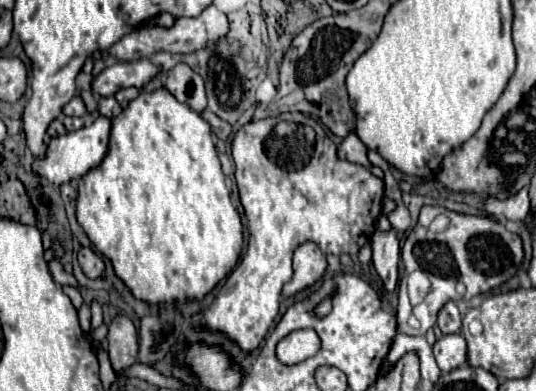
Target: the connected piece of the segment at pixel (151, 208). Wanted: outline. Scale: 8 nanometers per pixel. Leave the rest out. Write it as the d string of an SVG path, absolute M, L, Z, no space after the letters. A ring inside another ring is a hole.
M156 89L152 93L140 93L134 101L128 103L128 107L112 119L112 133L110 133L110 149L104 157L104 161L88 171L80 181L78 181L78 205L76 205L76 215L78 223L86 231L88 239L96 247L98 253L110 259L114 273L124 281L124 285L132 291L132 295L140 301L146 301L148 305L158 305L158 303L184 303L184 301L202 301L238 263L240 251L242 251L242 223L240 215L236 213L232 201L230 201L230 191L224 183L224 173L220 169L220 159L216 153L216 147L212 143L210 135L210 125L192 109L186 109L168 89Z

